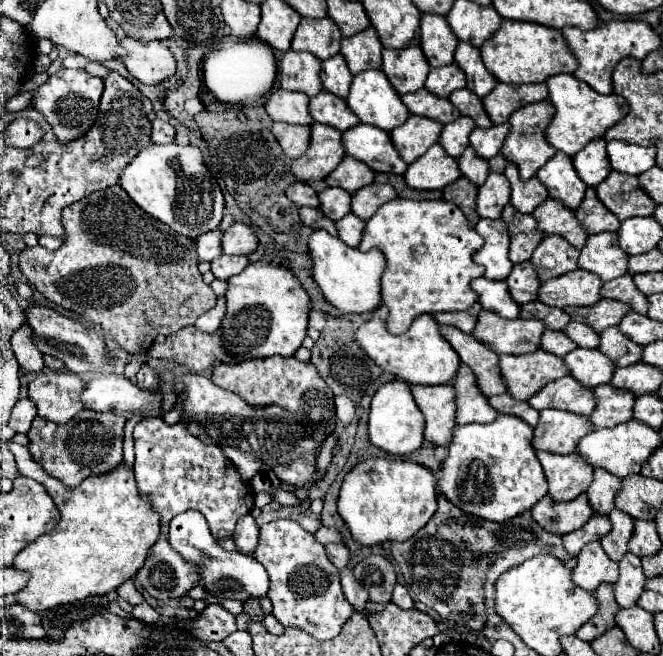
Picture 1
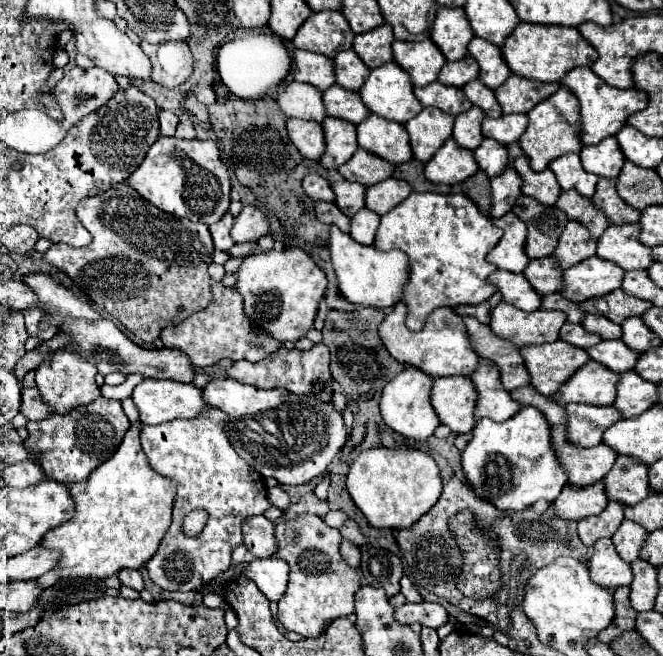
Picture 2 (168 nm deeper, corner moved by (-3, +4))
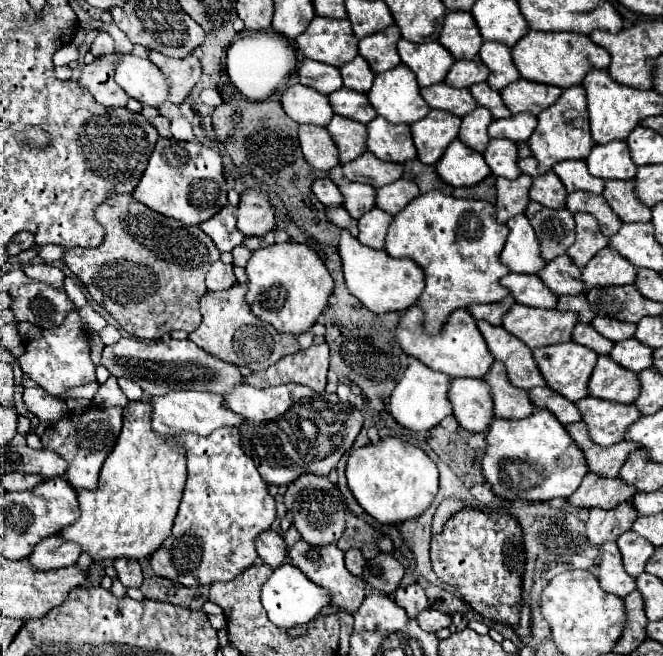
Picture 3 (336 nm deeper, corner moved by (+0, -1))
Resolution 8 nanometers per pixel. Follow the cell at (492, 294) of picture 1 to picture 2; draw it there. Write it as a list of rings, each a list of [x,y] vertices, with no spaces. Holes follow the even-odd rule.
[[[495,271],[487,279],[491,285],[497,285],[497,291],[503,295],[503,301],[521,309],[521,311],[535,311],[541,305],[541,297],[533,293],[533,287],[521,277],[521,273],[509,271]]]

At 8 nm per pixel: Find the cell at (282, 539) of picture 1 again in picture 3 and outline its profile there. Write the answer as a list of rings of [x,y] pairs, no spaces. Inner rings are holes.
[[[300,540],[300,542],[294,544],[294,548],[288,554],[290,554],[290,562],[296,568],[300,568],[312,582],[316,582],[318,586],[330,590],[330,594],[334,594],[332,604],[342,606],[342,608],[346,608],[350,612],[358,610],[358,606],[362,604],[362,600],[366,596],[366,592],[364,592],[366,584],[364,584],[362,578],[352,576],[346,570],[346,566],[344,566],[344,552],[338,546],[334,546],[334,544],[330,544],[330,546],[310,546],[310,544]]]

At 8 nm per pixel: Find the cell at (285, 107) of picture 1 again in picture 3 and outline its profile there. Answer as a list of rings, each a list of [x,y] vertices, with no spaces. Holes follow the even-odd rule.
[[[304,84],[288,86],[280,100],[284,112],[298,124],[328,126],[334,116],[328,96]]]

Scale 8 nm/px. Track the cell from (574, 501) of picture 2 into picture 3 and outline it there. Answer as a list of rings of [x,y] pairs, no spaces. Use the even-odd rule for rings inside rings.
[[[590,472],[578,490],[568,498],[570,504],[582,508],[614,508],[636,494],[634,486],[620,478],[598,478]]]

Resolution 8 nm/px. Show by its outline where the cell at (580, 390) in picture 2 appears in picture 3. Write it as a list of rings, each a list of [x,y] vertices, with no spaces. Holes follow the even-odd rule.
[[[598,356],[598,364],[590,378],[590,396],[632,404],[640,394],[638,374],[618,366],[610,356]]]

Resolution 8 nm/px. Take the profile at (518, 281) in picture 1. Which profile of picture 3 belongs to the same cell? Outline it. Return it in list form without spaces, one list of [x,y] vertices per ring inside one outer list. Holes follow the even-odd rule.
[[[562,254],[546,264],[542,272],[538,272],[542,282],[558,296],[564,294],[582,294],[584,282],[582,282],[582,268],[578,268],[568,254]]]

